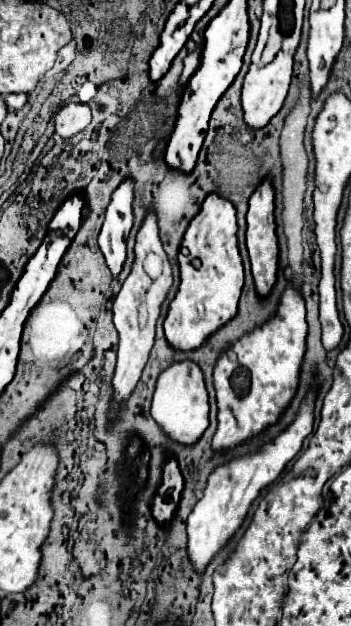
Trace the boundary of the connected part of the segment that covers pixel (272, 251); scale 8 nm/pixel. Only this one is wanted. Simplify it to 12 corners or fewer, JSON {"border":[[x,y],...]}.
{"border":[[269,180],[247,212],[247,250],[257,292],[277,278],[277,234]]}

